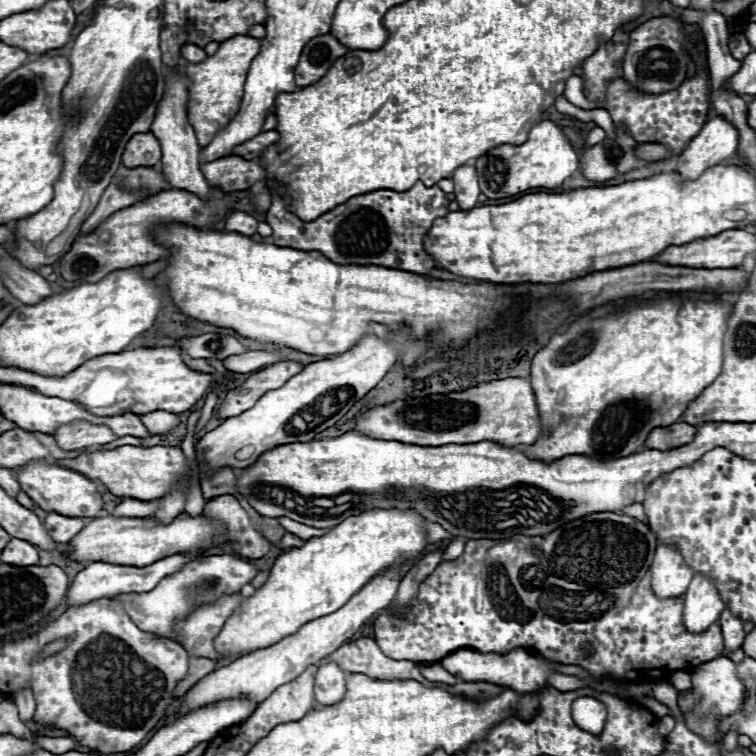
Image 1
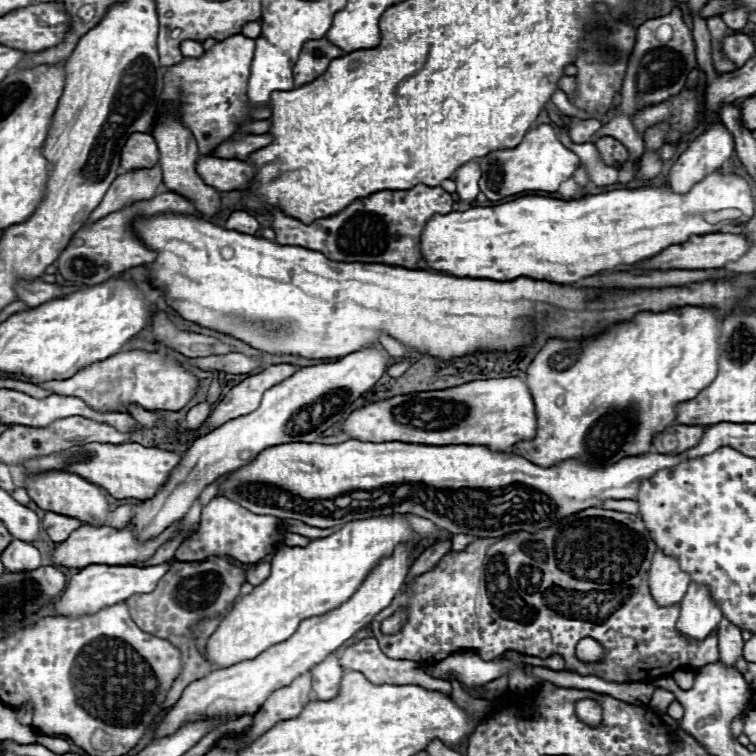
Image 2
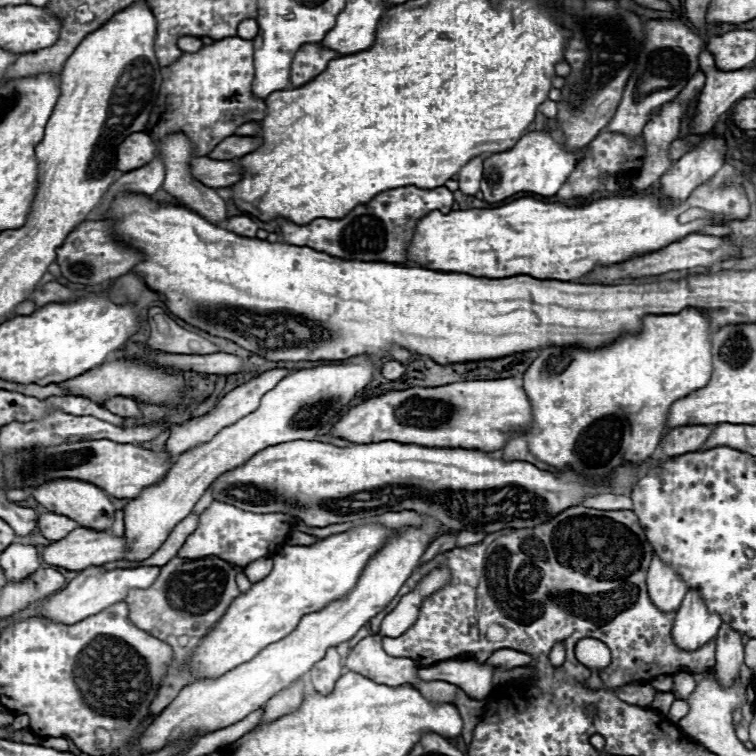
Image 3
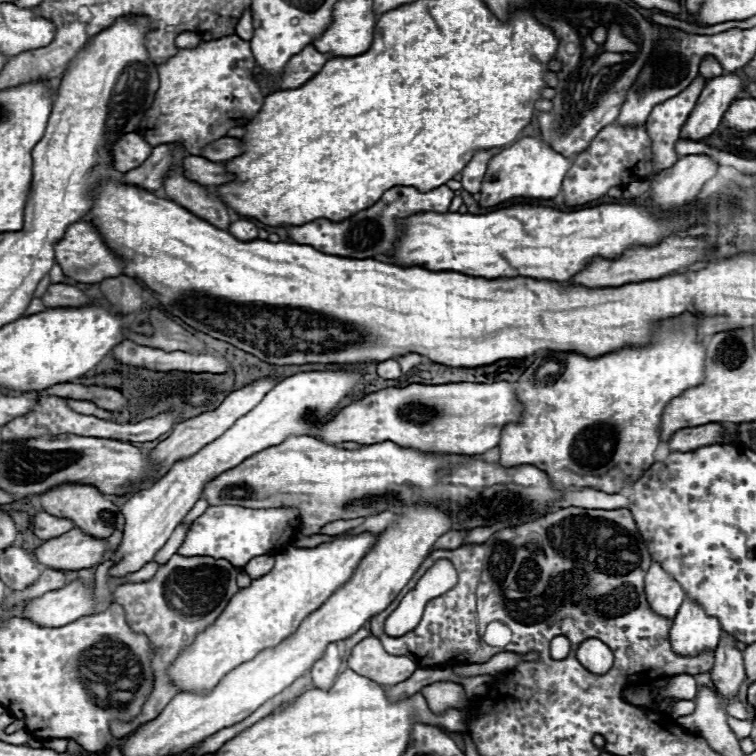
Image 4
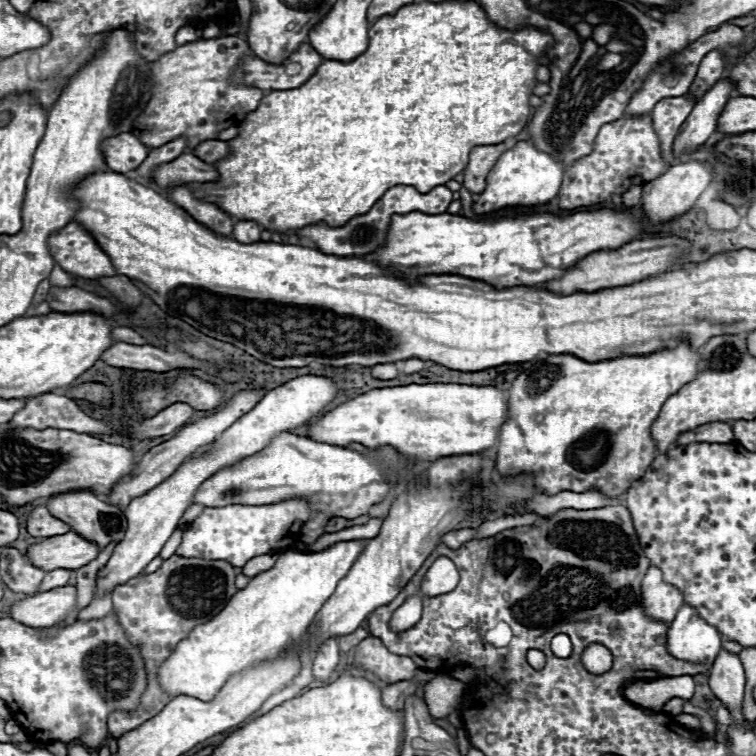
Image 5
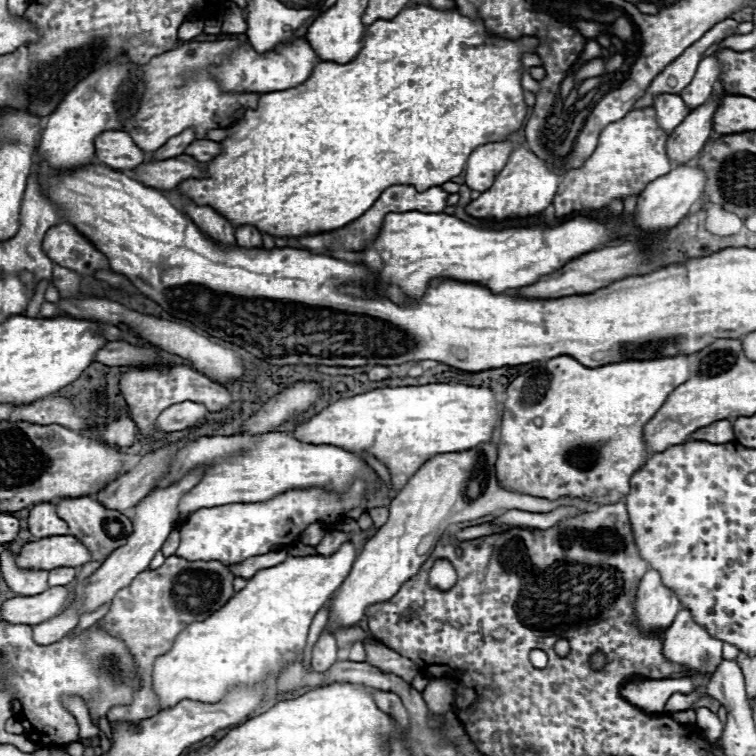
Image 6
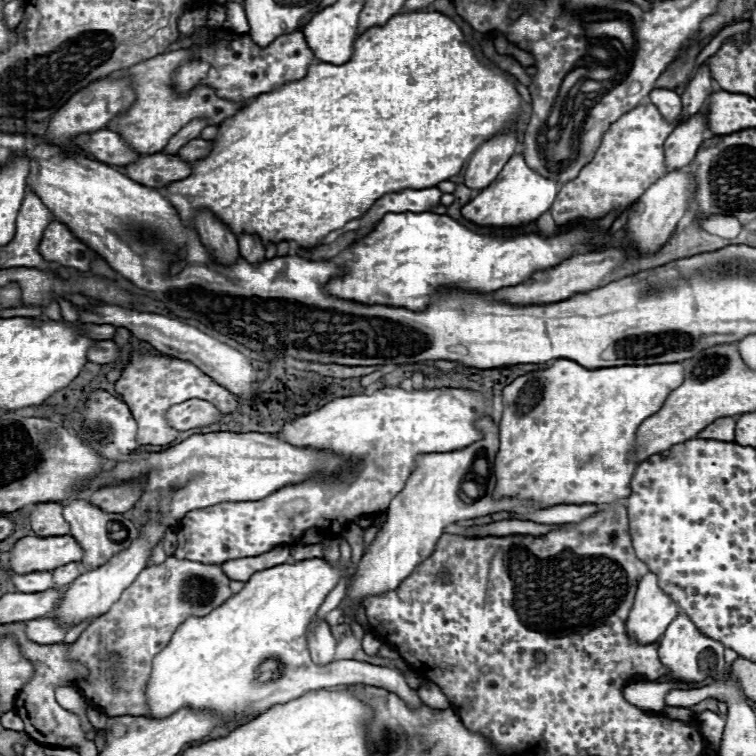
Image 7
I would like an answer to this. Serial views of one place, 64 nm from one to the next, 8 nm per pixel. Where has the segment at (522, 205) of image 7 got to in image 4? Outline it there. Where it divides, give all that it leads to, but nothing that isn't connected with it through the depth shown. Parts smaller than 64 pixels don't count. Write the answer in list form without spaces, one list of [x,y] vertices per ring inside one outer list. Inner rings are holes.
[[[526,136],[514,142],[510,148],[504,148],[500,154],[496,154],[488,162],[488,170],[482,180],[480,190],[480,206],[496,206],[500,202],[506,202],[510,198],[554,198],[560,188],[566,172],[572,168],[574,158],[566,158],[560,152],[552,150],[550,144],[546,144],[542,138]]]

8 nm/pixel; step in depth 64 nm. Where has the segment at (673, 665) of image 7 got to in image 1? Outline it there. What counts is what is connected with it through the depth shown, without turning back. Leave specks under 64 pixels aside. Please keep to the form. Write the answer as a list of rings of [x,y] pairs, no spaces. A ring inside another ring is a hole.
[[[696,574],[684,594],[684,624],[688,632],[704,632],[718,620],[724,608],[726,604],[714,582],[704,574]]]

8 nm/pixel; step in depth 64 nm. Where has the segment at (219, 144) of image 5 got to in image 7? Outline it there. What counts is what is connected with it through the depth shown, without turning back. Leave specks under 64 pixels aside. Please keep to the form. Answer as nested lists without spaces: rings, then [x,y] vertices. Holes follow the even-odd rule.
[[[196,138],[196,140],[190,140],[190,144],[182,146],[178,156],[182,156],[182,160],[190,160],[190,162],[196,162],[196,160],[202,160],[210,154],[212,150],[212,142],[210,140],[202,140],[202,138]]]

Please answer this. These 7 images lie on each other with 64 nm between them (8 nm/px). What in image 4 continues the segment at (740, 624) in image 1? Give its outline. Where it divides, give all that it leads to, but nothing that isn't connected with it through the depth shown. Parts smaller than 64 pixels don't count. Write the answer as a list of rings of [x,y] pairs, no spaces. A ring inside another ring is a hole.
[[[722,632],[720,642],[716,646],[716,662],[710,670],[712,682],[726,698],[736,698],[738,688],[744,680],[744,662],[742,652],[736,648],[736,638],[728,632]]]

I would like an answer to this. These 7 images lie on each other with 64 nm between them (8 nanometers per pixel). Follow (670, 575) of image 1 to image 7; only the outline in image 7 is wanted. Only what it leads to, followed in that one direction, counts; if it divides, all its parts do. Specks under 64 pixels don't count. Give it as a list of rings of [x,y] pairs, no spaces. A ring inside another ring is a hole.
[[[648,572],[636,592],[636,600],[626,622],[630,636],[642,644],[656,642],[668,624],[678,616],[678,604],[658,586],[654,572]]]

